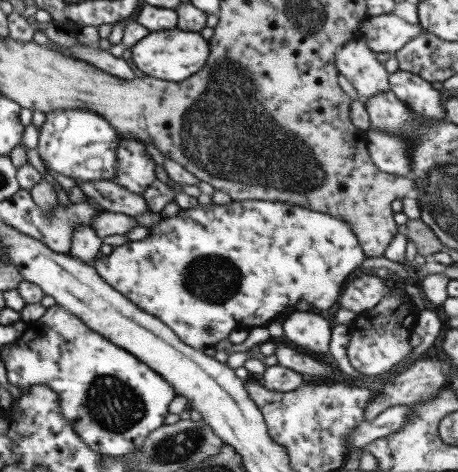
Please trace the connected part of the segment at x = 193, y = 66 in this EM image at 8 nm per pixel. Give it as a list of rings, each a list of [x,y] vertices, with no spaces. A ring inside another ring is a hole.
[[[175,27],[168,30],[152,31],[131,48],[134,67],[144,75],[157,79],[182,82],[195,75],[209,59],[209,43],[200,33],[187,32]]]

